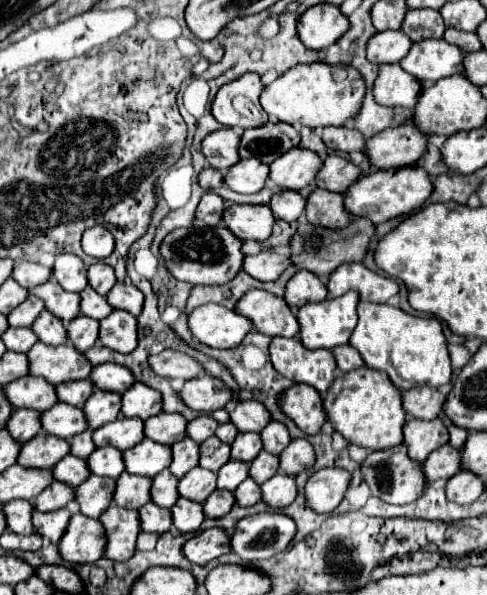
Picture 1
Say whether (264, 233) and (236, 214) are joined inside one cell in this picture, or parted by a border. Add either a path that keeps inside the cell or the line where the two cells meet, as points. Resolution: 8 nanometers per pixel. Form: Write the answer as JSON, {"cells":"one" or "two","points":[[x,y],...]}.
{"cells":"one","points":[[252,225]]}

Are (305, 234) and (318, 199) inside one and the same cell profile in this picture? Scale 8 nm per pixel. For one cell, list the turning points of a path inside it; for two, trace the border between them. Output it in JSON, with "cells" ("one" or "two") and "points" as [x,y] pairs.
{"cells":"two","points":[[304,215],[305,218],[311,224],[321,225],[322,227],[332,229],[346,228],[353,221],[353,218]]}

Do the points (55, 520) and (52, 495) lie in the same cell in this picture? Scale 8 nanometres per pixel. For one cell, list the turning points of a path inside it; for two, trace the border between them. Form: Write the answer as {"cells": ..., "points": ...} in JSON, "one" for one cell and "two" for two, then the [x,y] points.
{"cells":"two","points":[[35,510],[41,511],[42,513],[50,513],[50,511],[56,511],[56,509],[63,509],[64,507],[67,507]]}

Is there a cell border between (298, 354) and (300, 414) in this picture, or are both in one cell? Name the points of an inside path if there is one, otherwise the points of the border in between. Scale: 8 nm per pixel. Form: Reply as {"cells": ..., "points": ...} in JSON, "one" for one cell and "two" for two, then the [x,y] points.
{"cells":"two","points":[[293,384],[311,385],[312,387],[314,387],[314,389],[316,389],[316,391],[318,391],[318,393],[321,396],[323,396]]}

